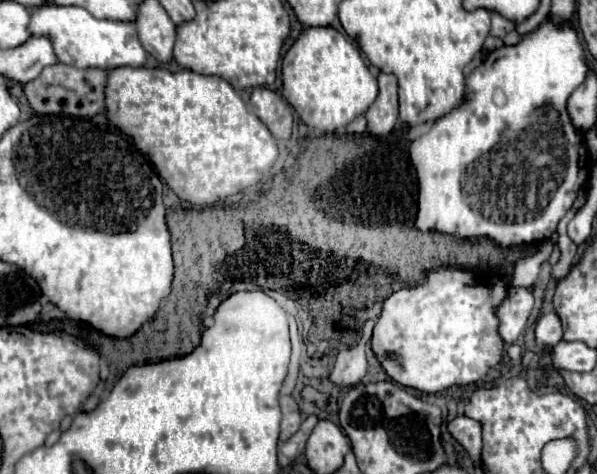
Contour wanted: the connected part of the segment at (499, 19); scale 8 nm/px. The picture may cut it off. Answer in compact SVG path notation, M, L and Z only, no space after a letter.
M492 13L492 29L490 29L490 35L494 35L494 37L504 37L508 31L512 31L514 29L514 23L512 21L508 21L508 19L504 19L502 15L498 15L498 13Z

